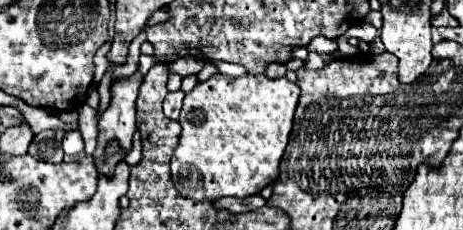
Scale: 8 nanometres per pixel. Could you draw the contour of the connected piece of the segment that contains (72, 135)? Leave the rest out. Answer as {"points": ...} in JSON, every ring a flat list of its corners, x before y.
{"points":[[68,131,64,135,64,143,62,145,64,145,66,155,78,155,78,153,84,151,84,141,82,141,80,131]]}

